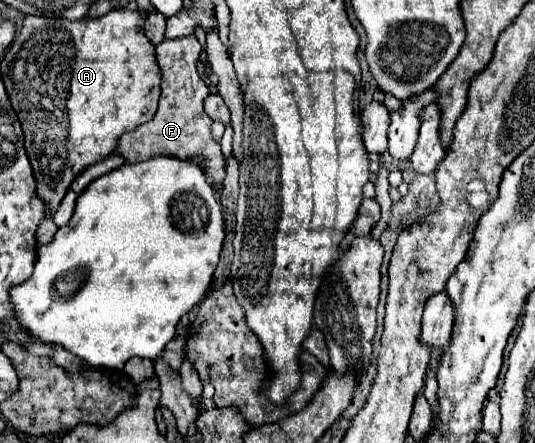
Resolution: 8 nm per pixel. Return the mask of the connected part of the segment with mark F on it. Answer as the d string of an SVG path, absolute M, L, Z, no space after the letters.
M194 35L184 39L164 39L156 47L158 65L162 69L162 95L160 105L152 121L140 125L138 129L124 133L116 153L120 153L130 163L152 159L154 155L170 155L178 159L186 159L190 155L204 155L208 163L208 179L222 181L224 179L224 157L220 145L210 135L212 119L204 111L204 99L210 95L206 81L198 73L198 57L200 57L200 43Z

